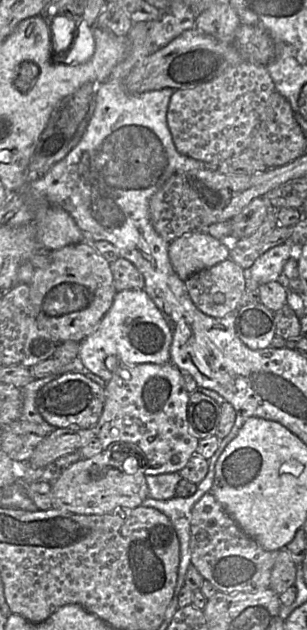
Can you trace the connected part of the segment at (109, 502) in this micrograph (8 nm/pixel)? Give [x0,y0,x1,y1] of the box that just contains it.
[51,443,148,514]

